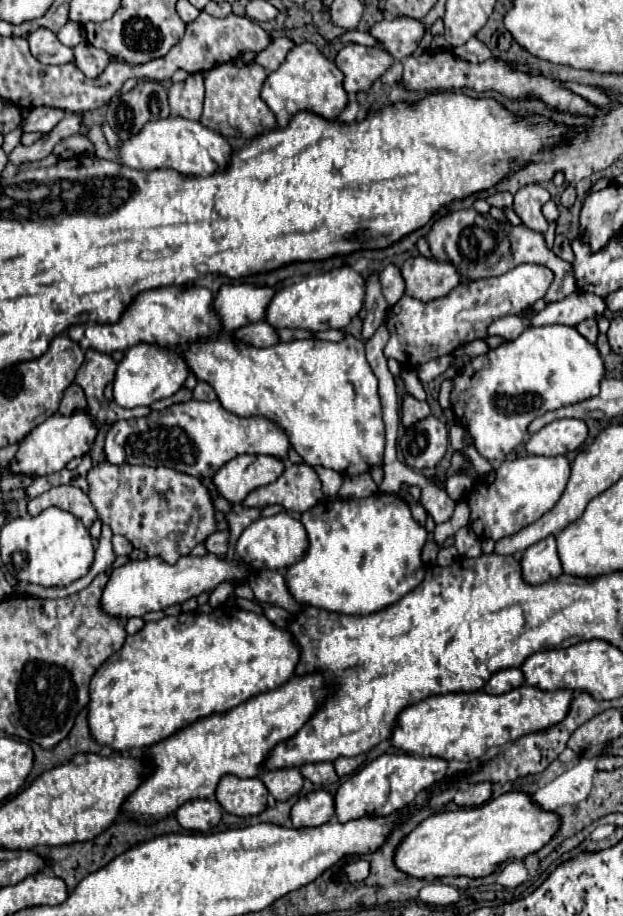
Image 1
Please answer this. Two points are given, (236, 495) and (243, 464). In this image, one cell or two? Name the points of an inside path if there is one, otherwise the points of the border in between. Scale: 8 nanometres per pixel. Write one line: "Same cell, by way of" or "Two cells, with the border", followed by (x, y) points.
Same cell, by way of (235, 496), (232, 488)

